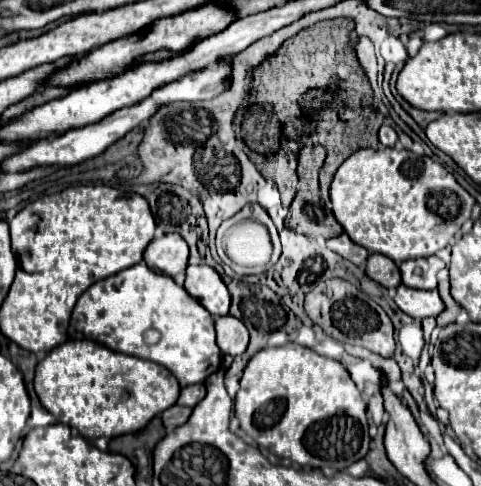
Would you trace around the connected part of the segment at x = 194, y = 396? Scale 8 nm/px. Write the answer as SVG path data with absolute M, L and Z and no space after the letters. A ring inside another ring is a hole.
M194 384L194 386L186 386L180 390L180 398L178 398L178 406L190 406L194 408L206 394L206 388L204 384Z

